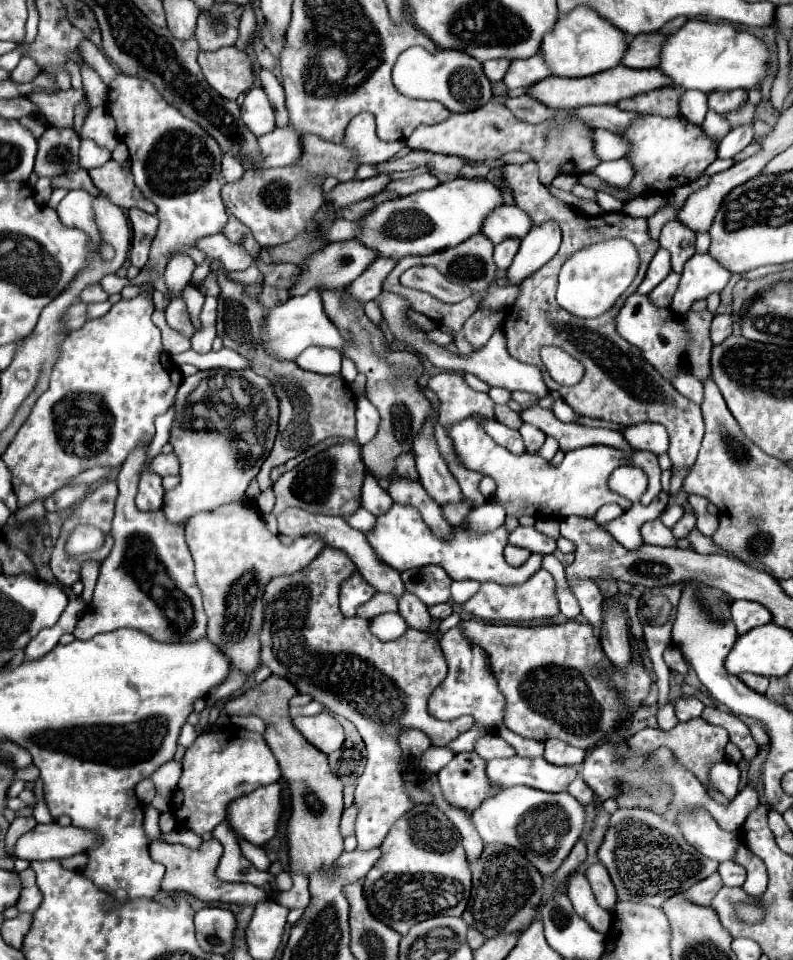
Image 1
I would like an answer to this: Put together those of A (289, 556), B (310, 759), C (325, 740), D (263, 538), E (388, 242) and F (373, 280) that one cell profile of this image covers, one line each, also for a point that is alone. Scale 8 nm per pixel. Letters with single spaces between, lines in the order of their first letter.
A D
B
C
E
F

